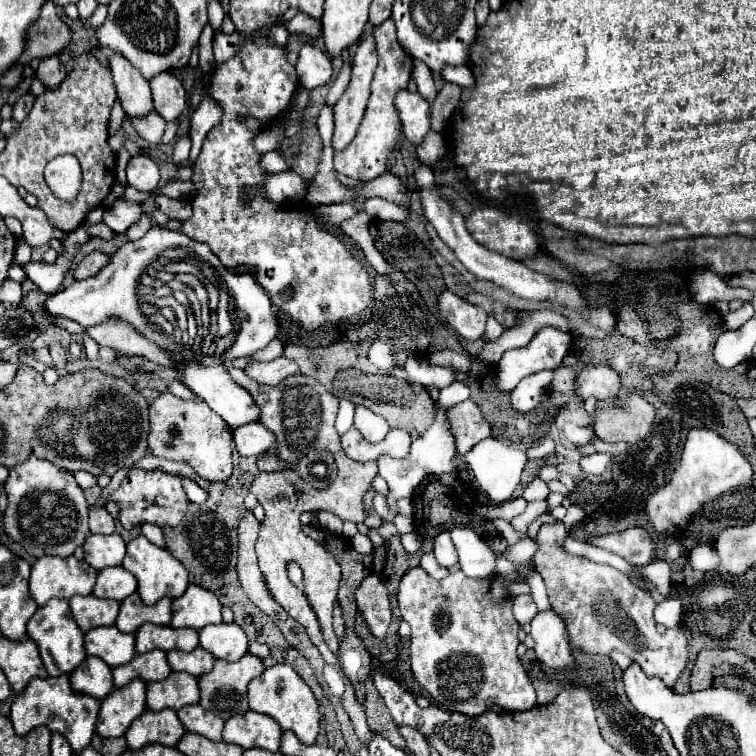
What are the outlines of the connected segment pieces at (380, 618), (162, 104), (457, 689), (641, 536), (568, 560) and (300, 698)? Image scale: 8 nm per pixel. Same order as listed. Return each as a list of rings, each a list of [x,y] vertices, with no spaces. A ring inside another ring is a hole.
[[[372,574],[368,576],[360,588],[356,590],[356,602],[358,610],[364,614],[372,634],[376,638],[384,638],[392,612],[390,612],[390,602],[388,602],[388,592],[380,580],[380,576]]]
[[[162,72],[150,80],[150,86],[156,112],[168,122],[180,118],[180,114],[188,106],[188,96],[182,82],[170,72]]]
[[[412,568],[404,574],[400,582],[400,614],[412,626],[410,662],[414,678],[448,712],[480,716],[490,706],[500,706],[510,712],[522,712],[536,706],[532,682],[528,680],[528,674],[516,654],[516,646],[520,644],[516,632],[520,624],[512,616],[512,596],[504,588],[506,580],[508,578],[500,574],[492,574],[490,578],[478,580],[468,578],[462,572],[452,572],[442,580],[434,580],[426,570]]]
[[[628,528],[616,534],[592,538],[590,544],[610,550],[630,564],[650,564],[656,558],[656,544],[644,528]]]
[[[562,522],[544,524],[536,536],[538,548],[532,562],[546,582],[552,608],[566,618],[572,646],[590,654],[620,650],[628,658],[634,658],[646,674],[658,676],[666,686],[670,686],[670,690],[674,690],[674,684],[688,662],[684,630],[666,630],[664,634],[656,632],[656,622],[652,618],[656,604],[654,598],[636,586],[624,572],[566,552],[562,548],[564,540],[566,528]]]
[[[274,664],[262,672],[262,676],[254,678],[248,684],[248,700],[250,700],[250,710],[268,714],[272,716],[282,732],[290,730],[302,740],[302,744],[312,744],[318,736],[320,730],[320,712],[318,712],[318,702],[310,690],[310,686],[296,674],[296,670],[288,664]]]

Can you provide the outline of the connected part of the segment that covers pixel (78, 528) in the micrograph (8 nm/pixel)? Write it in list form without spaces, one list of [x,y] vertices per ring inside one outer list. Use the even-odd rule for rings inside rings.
[[[28,458],[24,464],[14,466],[14,470],[10,470],[10,476],[6,480],[6,492],[8,492],[8,510],[4,512],[4,528],[6,532],[12,536],[12,540],[20,542],[28,554],[40,558],[44,554],[52,554],[52,556],[60,556],[66,558],[70,554],[74,554],[76,546],[82,546],[86,536],[90,534],[88,530],[88,504],[84,500],[82,488],[76,484],[74,476],[58,466],[54,466],[48,460],[40,460],[40,458]]]

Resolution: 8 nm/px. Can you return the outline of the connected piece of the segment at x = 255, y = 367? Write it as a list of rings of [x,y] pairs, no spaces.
[[[284,356],[272,360],[272,362],[254,362],[246,368],[246,374],[260,384],[278,384],[286,376],[296,374],[296,372],[298,372],[298,364]]]

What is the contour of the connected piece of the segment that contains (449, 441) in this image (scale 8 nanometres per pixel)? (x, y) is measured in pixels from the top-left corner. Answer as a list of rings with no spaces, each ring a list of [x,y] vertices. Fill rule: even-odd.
[[[436,402],[438,412],[436,412],[436,422],[430,426],[430,430],[426,430],[422,436],[418,436],[412,442],[412,450],[408,454],[408,458],[404,460],[394,460],[390,456],[382,456],[378,458],[378,472],[380,476],[388,482],[390,486],[390,498],[388,498],[388,506],[396,512],[396,500],[402,496],[410,496],[412,490],[428,476],[428,474],[442,474],[442,472],[454,472],[454,458],[456,458],[456,450],[454,450],[454,436],[450,432],[450,428],[446,426],[446,412],[444,408]]]

